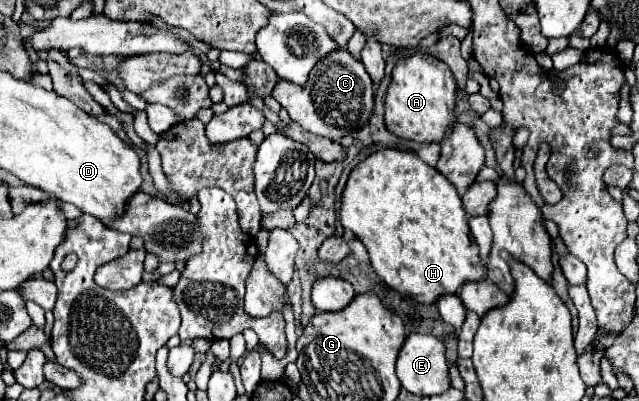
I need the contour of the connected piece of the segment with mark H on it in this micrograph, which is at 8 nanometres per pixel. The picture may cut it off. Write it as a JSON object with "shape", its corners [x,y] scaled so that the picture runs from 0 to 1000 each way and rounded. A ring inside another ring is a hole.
{"shape":[[[595,372],[563,401],[545,436],[535,476],[532,556],[548,571],[576,621],[579,656],[592,691],[617,726],[642,741],[657,741],[654,756],[679,756],[685,746],[685,771],[692,796],[720,820],[726,805],[726,756],[714,736],[714,721],[729,701],[748,701],[757,686],[757,661],[748,641],[748,611],[732,571],[732,546],[723,521],[723,496],[710,461],[692,441],[679,416],[664,406],[645,377],[626,372]]]}

